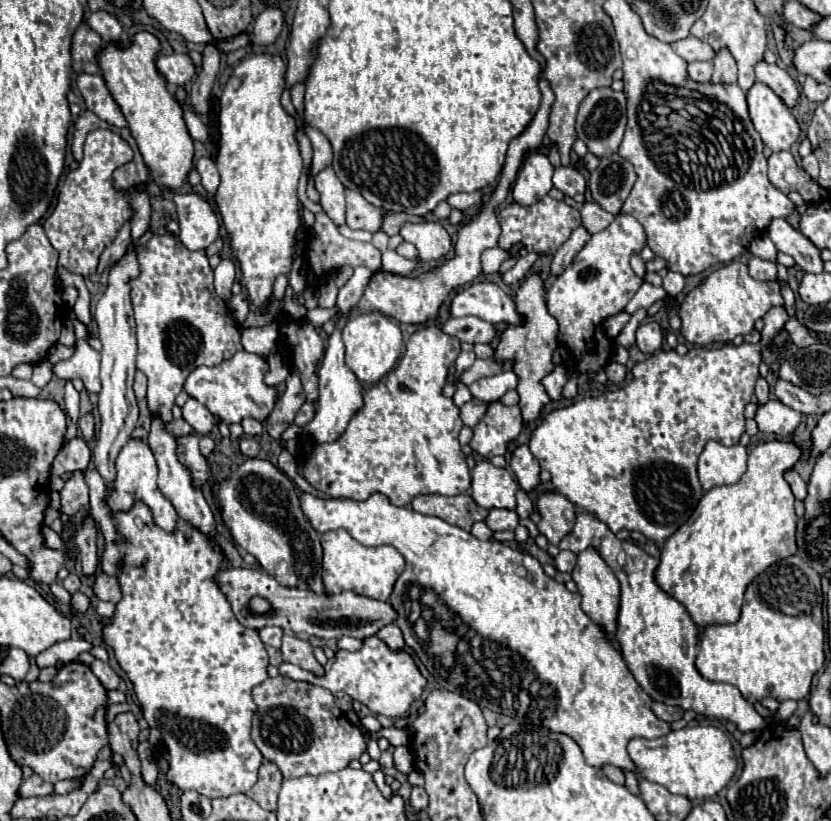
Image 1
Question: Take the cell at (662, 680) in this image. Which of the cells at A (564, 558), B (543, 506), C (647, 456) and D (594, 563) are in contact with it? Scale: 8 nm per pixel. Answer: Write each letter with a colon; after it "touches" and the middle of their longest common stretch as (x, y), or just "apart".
A: touches (570, 550)
B: touches (569, 530)
C: touches (598, 518)
D: touches (619, 587)

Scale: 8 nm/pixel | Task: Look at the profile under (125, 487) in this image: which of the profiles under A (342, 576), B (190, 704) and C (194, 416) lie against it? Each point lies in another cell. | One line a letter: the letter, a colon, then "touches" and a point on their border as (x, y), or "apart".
A: apart
B: touches (151, 516)
C: apart

